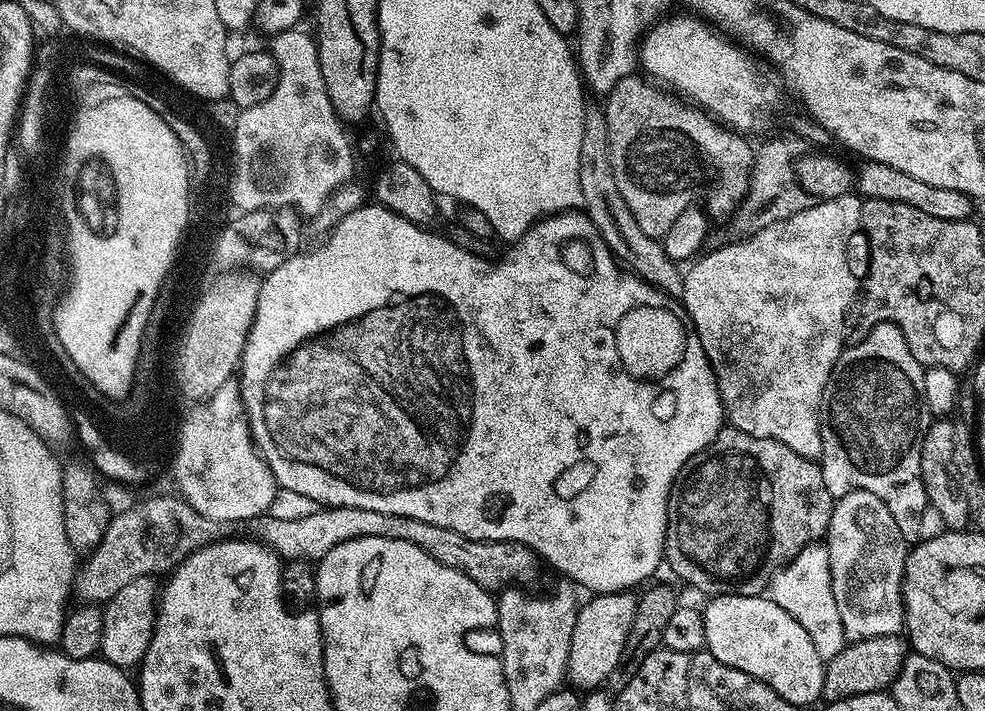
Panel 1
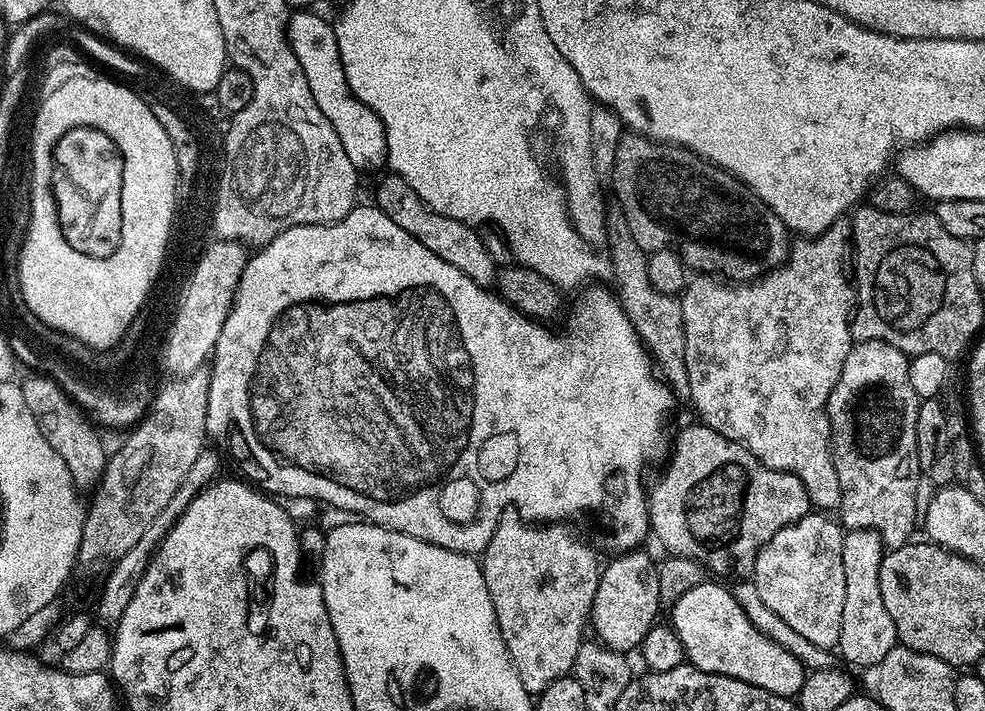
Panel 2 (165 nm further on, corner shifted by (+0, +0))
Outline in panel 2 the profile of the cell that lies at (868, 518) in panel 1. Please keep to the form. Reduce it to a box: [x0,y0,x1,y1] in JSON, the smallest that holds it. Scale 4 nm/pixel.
[838,528,897,669]

